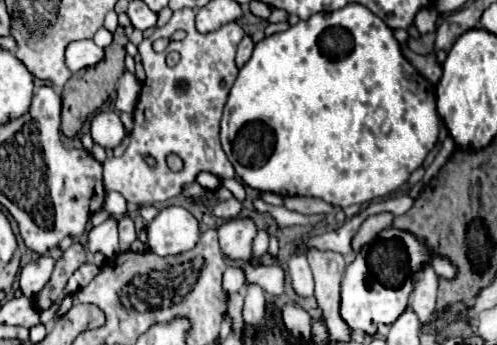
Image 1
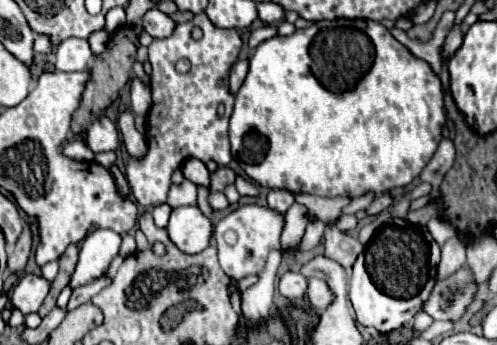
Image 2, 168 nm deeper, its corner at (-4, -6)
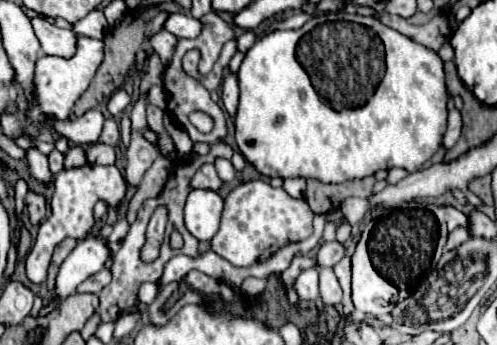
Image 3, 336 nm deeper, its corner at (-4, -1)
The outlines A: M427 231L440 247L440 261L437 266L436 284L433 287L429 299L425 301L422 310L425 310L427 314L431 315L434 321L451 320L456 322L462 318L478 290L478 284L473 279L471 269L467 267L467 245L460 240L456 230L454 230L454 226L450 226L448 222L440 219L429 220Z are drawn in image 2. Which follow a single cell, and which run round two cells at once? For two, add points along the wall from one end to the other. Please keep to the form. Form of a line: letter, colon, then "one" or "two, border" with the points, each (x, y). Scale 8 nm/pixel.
A: two, border (466, 266), (451, 273), (436, 281)

